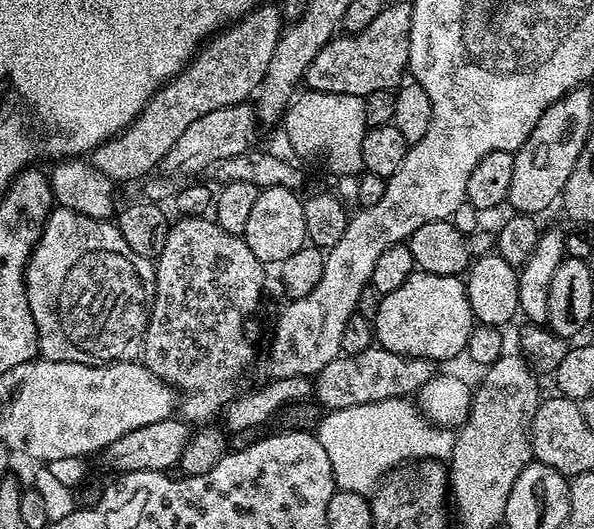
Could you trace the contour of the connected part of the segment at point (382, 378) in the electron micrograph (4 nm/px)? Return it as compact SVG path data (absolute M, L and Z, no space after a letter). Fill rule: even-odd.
M376 344L358 354L338 356L331 360L315 376L313 394L326 411L339 408L355 408L359 404L371 404L379 400L409 398L435 375L435 363L429 358L412 358L387 352Z

